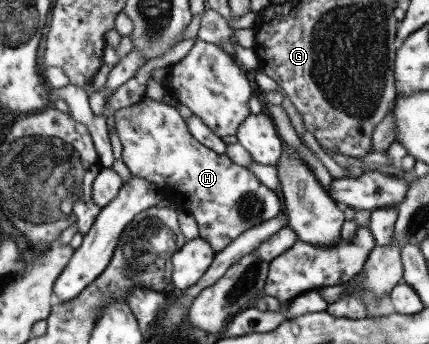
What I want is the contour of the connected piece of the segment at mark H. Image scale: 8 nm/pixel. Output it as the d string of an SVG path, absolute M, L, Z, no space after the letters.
M144 96L140 102L113 112L114 131L121 143L121 159L131 175L154 183L171 198L176 208L190 214L198 226L198 237L212 249L214 254L223 251L236 237L280 212L278 191L266 188L248 169L234 164L225 153L218 155L198 143L186 128L175 106Z

